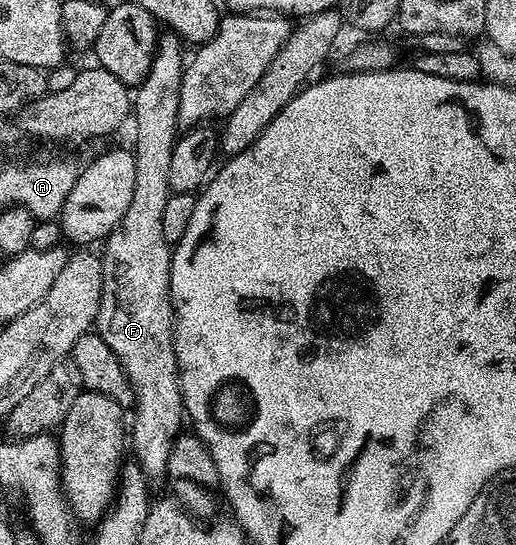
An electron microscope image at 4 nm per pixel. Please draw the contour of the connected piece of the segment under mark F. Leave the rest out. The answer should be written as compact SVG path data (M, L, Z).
M168 35L158 39L151 70L131 100L135 120L137 116L135 194L127 214L103 241L103 290L95 321L96 331L111 346L115 358L119 358L133 387L137 413L131 416L131 450L137 454L136 463L153 482L165 476L171 446L182 435L181 420L183 424L186 415L173 345L175 321L173 303L169 300L171 245L163 238L163 210L167 210L171 195L171 154L179 135L179 92L187 56L181 53L181 37Z

